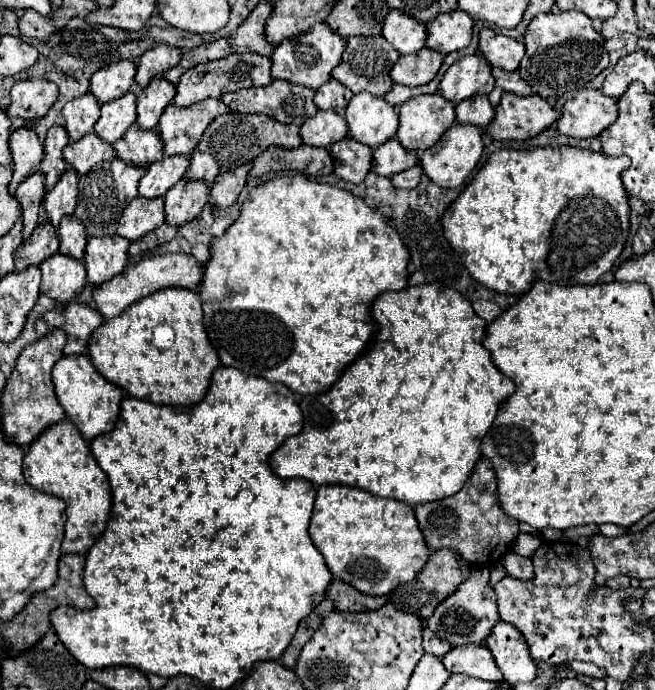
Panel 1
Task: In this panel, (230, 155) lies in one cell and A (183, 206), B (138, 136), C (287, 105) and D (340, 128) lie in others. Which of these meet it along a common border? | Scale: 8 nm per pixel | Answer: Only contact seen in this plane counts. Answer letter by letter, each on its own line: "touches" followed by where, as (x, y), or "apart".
A: touches (198, 179)
B: apart
C: touches (266, 115)
D: touches (300, 136)

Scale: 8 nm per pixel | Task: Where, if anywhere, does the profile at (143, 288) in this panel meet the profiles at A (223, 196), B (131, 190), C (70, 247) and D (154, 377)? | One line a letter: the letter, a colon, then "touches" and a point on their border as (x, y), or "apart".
A: apart
B: apart
C: apart
D: touches (150, 294)

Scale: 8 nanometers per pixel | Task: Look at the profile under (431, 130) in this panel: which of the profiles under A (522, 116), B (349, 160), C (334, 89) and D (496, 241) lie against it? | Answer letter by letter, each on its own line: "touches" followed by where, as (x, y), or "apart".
A: apart
B: apart
C: apart
D: apart

